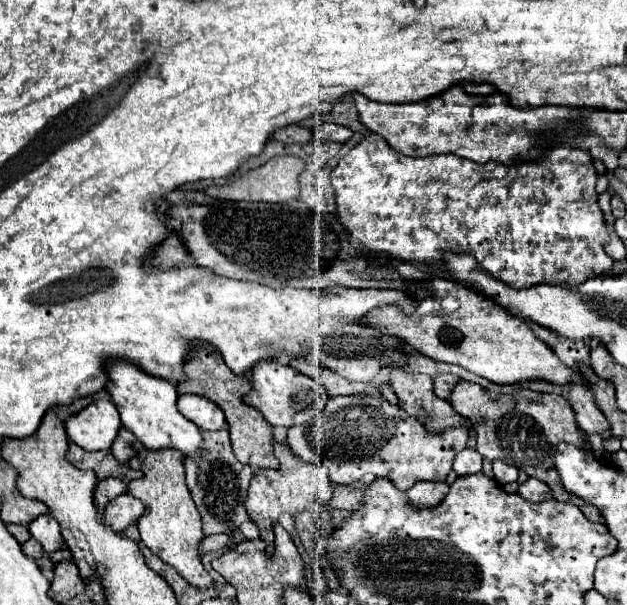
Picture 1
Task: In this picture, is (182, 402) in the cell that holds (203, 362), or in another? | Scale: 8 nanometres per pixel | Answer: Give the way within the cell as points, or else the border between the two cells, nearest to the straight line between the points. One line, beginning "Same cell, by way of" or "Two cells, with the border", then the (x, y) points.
Two cells, with the border (178, 394), (190, 393), (195, 395), (202, 395), (203, 397), (207, 397), (207, 399), (214, 401), (223, 410), (227, 425)

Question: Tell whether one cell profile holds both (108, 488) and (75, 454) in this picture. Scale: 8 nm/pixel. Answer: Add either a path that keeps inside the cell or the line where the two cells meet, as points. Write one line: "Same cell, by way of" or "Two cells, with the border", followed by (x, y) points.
Two cells, with the border (98, 480), (116, 477), (117, 479), (122, 479), (126, 484)

